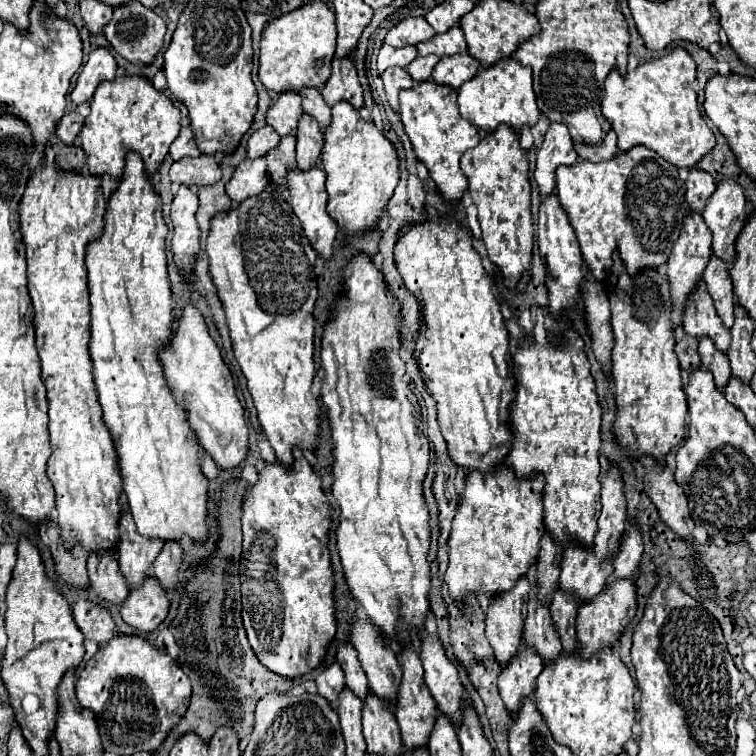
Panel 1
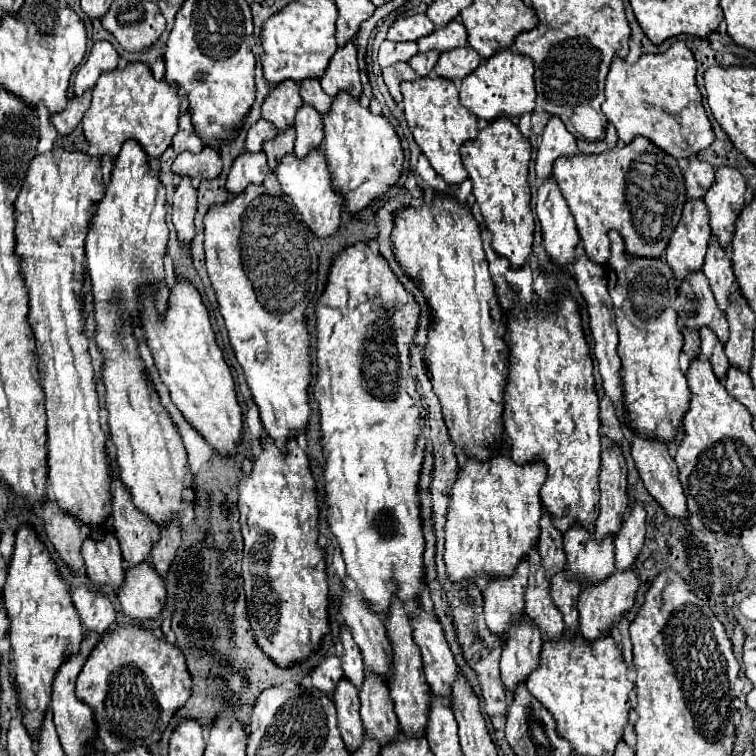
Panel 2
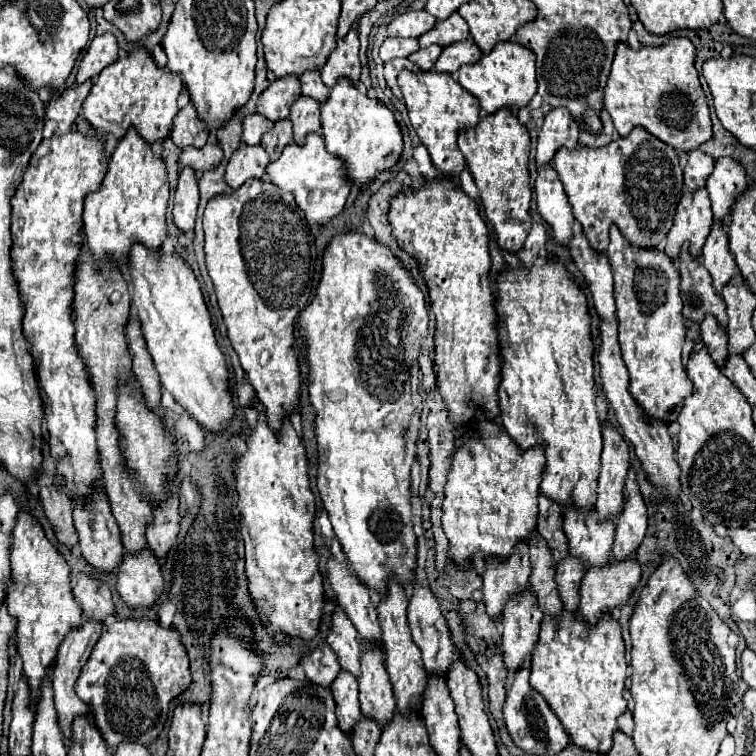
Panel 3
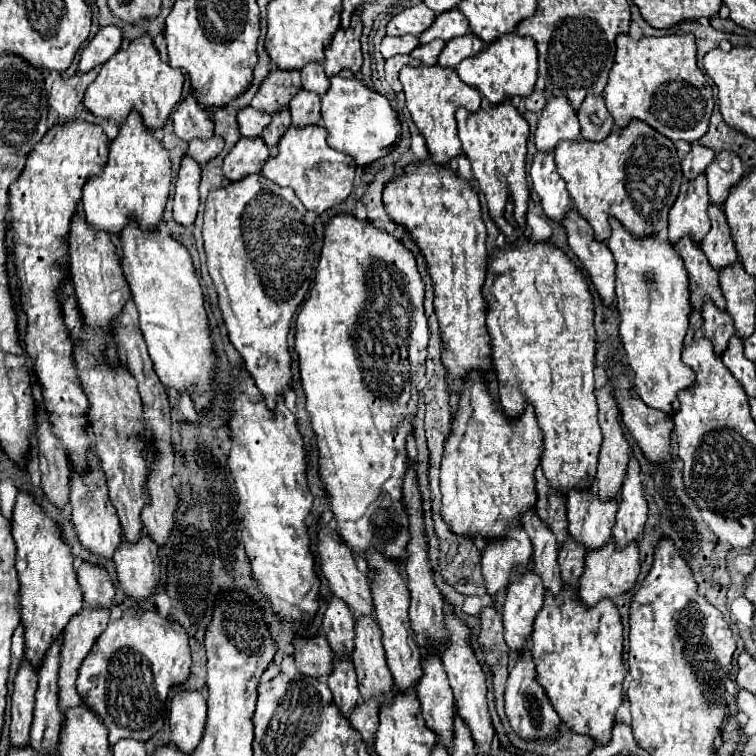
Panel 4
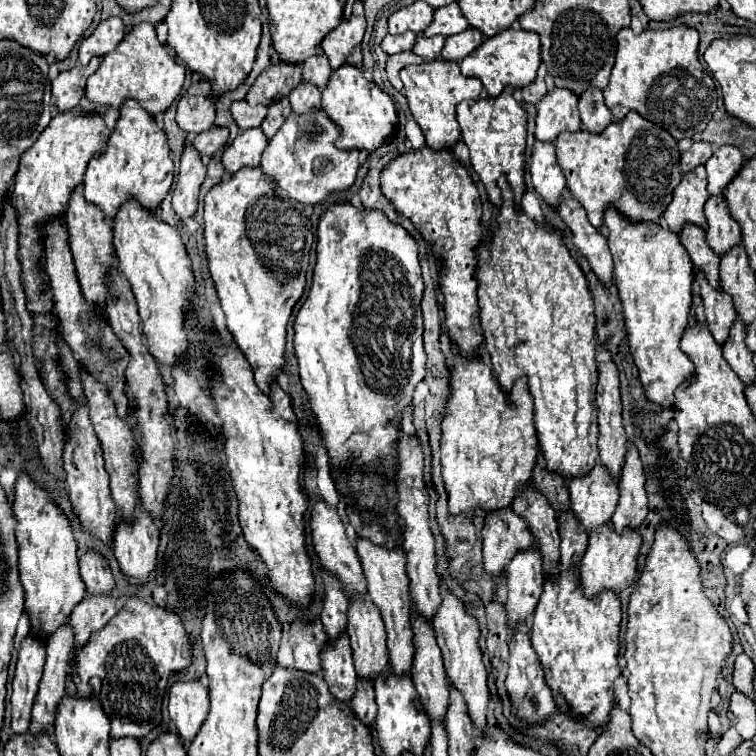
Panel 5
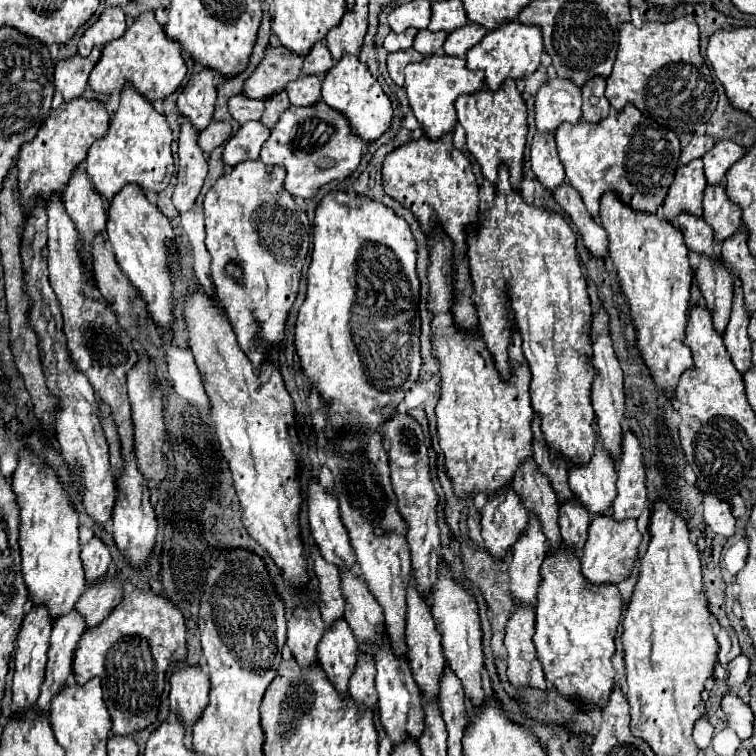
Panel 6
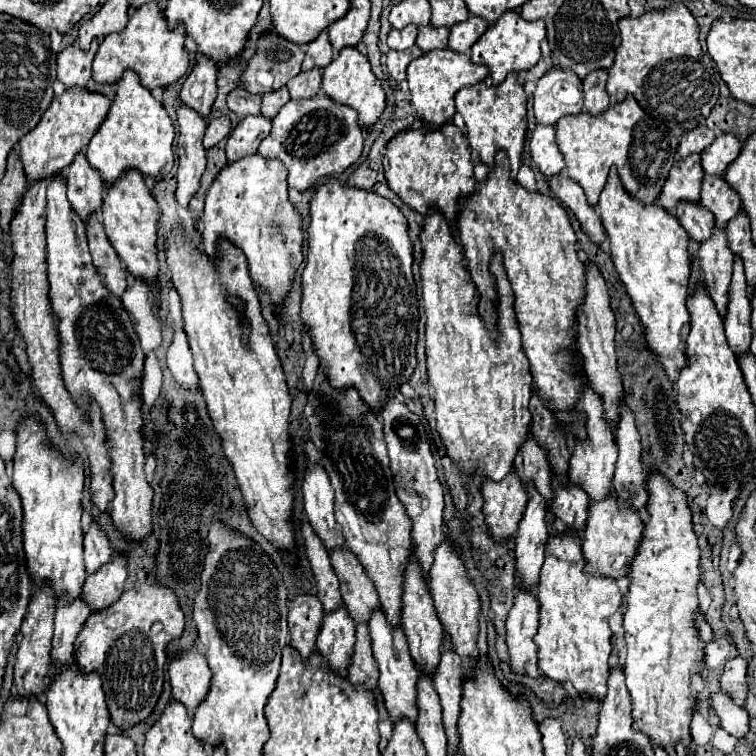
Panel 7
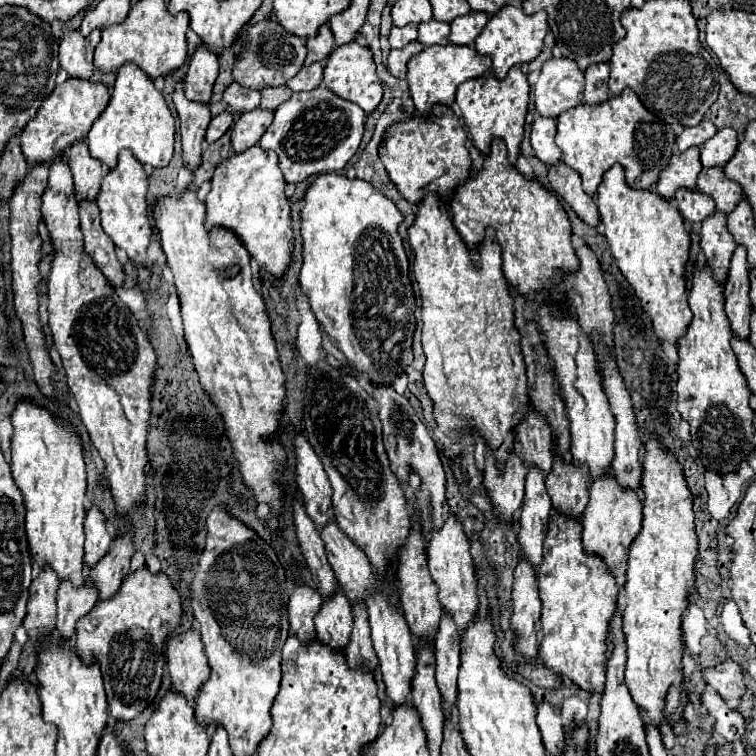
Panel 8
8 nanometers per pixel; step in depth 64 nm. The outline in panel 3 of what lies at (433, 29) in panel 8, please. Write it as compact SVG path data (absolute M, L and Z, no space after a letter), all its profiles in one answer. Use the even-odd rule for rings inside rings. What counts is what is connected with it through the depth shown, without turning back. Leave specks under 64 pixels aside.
M434 44L432 48L420 48L418 52L410 54L410 56L408 56L408 60L412 60L420 70L428 72L428 70L432 70L432 68L434 68L434 64L436 64L436 60L438 60L440 52L442 52L442 48Z

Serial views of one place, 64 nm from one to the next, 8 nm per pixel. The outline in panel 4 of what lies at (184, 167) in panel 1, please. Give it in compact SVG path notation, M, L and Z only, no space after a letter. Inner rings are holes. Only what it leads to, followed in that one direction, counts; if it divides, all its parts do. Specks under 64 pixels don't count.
M212 136L210 140L192 140L188 144L186 156L194 158L200 166L204 166L212 158L216 158L222 152L222 148L224 148L224 140L218 136Z

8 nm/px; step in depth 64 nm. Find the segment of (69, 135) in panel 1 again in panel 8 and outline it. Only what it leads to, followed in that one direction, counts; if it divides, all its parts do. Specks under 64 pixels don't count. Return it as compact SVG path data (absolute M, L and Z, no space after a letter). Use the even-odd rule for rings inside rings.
M72 30L60 42L60 68L66 70L70 78L88 80L94 72L92 56L98 42L100 42L100 30L94 30L88 38L84 38L80 30Z

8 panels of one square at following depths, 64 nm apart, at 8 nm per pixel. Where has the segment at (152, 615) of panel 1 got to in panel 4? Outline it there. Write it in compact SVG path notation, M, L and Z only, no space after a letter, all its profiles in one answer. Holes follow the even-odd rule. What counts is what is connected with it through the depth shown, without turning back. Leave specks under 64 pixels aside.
M142 534L138 544L122 542L114 554L118 586L132 600L146 600L160 584L158 546Z

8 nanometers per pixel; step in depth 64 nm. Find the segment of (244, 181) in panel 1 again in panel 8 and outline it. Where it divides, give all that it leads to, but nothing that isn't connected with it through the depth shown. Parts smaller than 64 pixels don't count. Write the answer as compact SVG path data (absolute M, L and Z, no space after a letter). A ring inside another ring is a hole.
M262 108L244 112L230 134L232 152L238 154L258 144L258 140L262 138L262 132L266 132L266 128L272 124L272 116L274 116L272 112L266 112Z

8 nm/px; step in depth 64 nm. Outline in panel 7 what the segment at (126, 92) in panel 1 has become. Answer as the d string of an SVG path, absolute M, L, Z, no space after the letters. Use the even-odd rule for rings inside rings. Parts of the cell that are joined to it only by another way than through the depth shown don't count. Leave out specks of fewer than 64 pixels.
M150 2L132 14L122 32L108 34L102 40L92 64L92 78L96 84L116 84L126 70L134 70L140 84L152 92L156 88L172 86L186 74L188 66L190 60L184 50L184 28L178 26L176 30L170 30L166 26L166 18L160 14L158 2Z

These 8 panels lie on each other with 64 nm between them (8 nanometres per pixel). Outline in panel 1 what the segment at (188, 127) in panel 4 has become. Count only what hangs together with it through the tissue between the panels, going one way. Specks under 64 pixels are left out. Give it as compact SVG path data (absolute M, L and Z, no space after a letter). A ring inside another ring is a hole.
M186 126L182 128L180 136L172 142L170 146L170 158L172 160L182 160L182 158L196 158L200 152L194 144L194 136L192 136L192 130Z

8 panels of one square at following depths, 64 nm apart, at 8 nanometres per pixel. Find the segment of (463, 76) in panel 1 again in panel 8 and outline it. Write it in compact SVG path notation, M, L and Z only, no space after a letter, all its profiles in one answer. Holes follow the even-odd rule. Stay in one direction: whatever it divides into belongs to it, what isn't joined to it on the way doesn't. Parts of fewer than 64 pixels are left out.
M470 12L468 16L456 18L450 24L452 26L450 42L458 46L470 46L476 40L476 36L484 30L486 22L488 22L488 16L484 12Z

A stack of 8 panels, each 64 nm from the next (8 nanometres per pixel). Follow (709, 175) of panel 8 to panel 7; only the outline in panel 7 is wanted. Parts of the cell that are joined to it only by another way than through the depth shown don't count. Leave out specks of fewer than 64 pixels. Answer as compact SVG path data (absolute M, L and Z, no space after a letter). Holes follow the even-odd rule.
M704 176L700 204L704 208L710 208L714 214L714 224L718 224L722 230L740 212L742 206L740 196L720 176Z

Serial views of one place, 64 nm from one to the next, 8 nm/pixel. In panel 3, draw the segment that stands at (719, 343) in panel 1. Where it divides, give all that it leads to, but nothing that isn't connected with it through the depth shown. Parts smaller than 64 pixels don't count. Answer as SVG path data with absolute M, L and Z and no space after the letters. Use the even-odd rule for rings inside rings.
M688 246L682 248L680 262L680 292L682 292L682 316L692 322L702 322L706 316L714 316L718 326L726 328L726 308L712 288L710 274L704 264L688 254Z

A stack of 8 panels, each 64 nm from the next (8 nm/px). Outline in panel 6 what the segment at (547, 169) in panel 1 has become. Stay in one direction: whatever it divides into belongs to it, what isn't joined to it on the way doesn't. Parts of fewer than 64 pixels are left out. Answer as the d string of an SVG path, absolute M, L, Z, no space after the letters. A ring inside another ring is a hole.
M564 78L546 82L536 96L536 130L554 134L562 122L576 124L582 118L582 92Z

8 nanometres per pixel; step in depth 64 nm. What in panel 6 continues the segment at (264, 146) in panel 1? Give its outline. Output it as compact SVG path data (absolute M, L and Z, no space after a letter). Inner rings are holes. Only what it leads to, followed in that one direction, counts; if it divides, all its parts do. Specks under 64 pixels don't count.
M244 94L234 96L230 102L230 114L238 124L246 124L250 120L260 120L264 102L262 100L248 100Z

